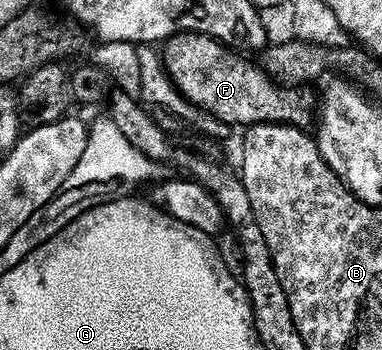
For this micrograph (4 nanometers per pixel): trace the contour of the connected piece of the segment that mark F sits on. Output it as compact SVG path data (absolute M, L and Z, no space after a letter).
M176 34L167 39L161 50L162 62L166 66L167 74L176 88L197 108L212 114L217 120L224 121L236 128L250 128L252 126L296 126L299 130L314 127L317 122L317 98L311 94L303 94L299 88L284 88L267 73L262 65L243 63L236 51L210 38L208 34Z

